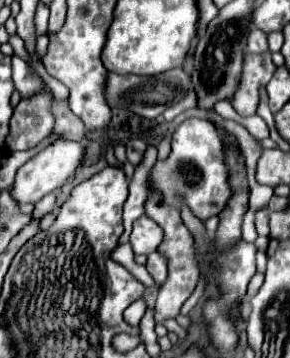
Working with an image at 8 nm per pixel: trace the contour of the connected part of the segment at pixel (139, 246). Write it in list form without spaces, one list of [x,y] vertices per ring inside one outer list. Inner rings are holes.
[[[141,215],[137,221],[133,221],[129,243],[135,255],[147,255],[157,251],[161,239],[163,239],[163,229],[155,221],[151,221],[147,215]]]

